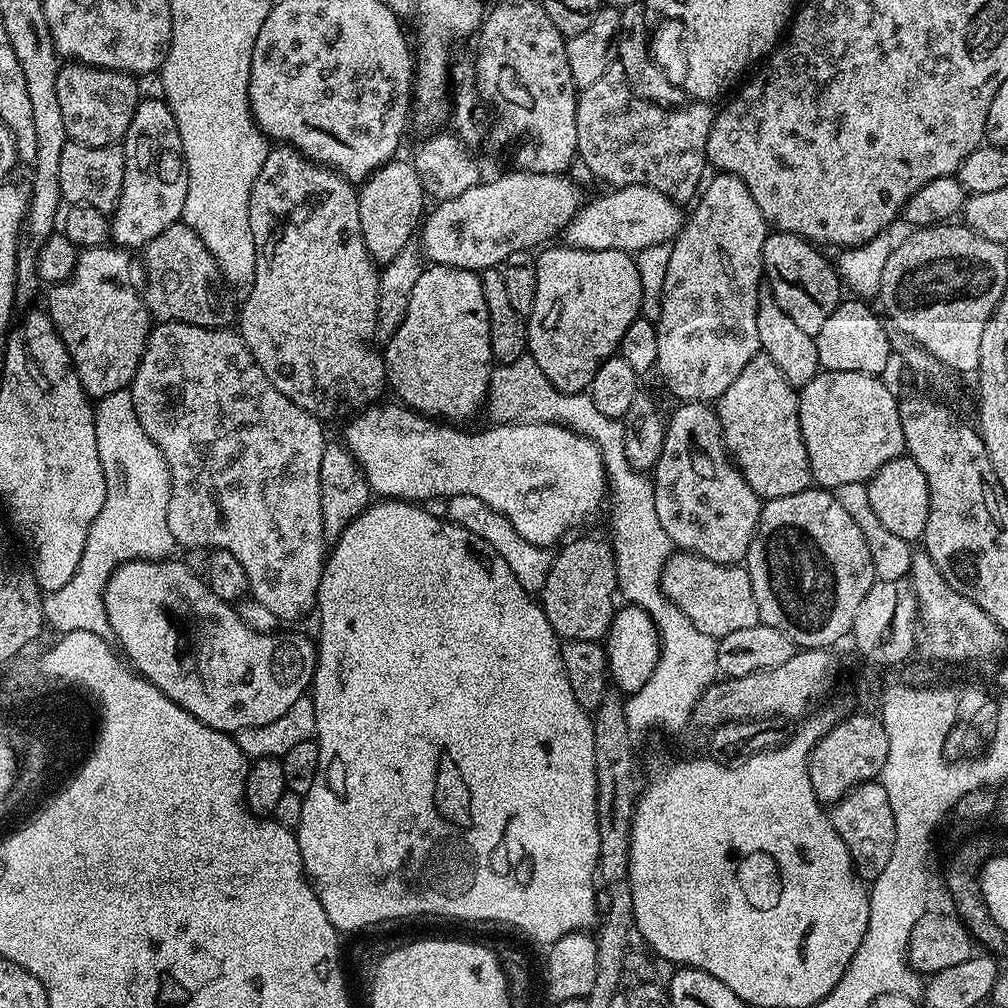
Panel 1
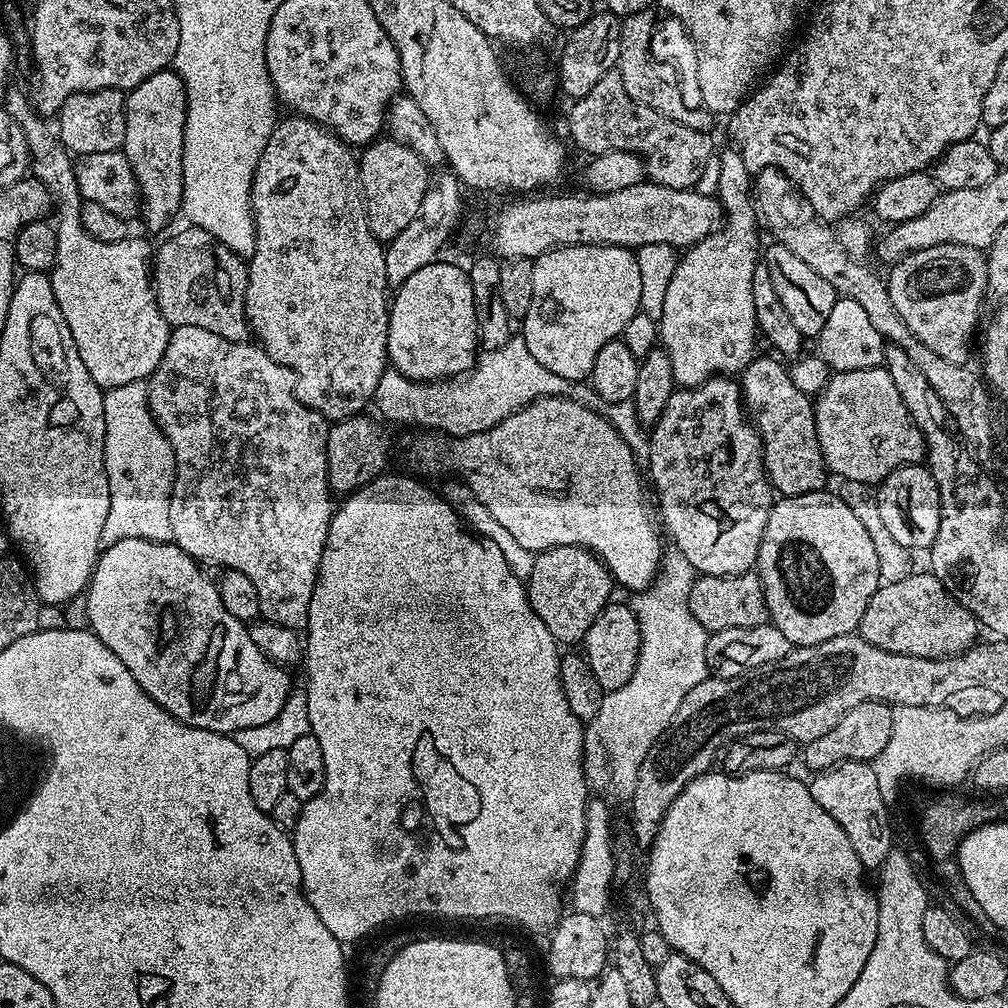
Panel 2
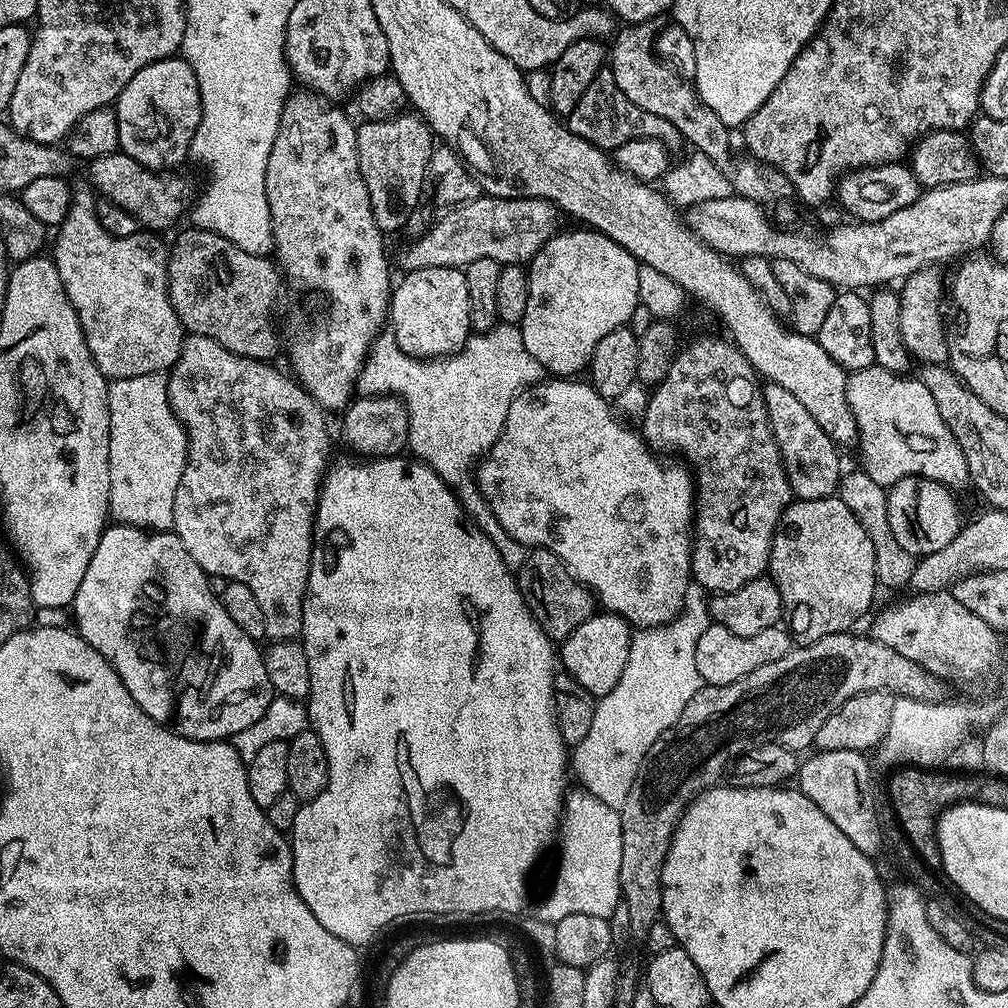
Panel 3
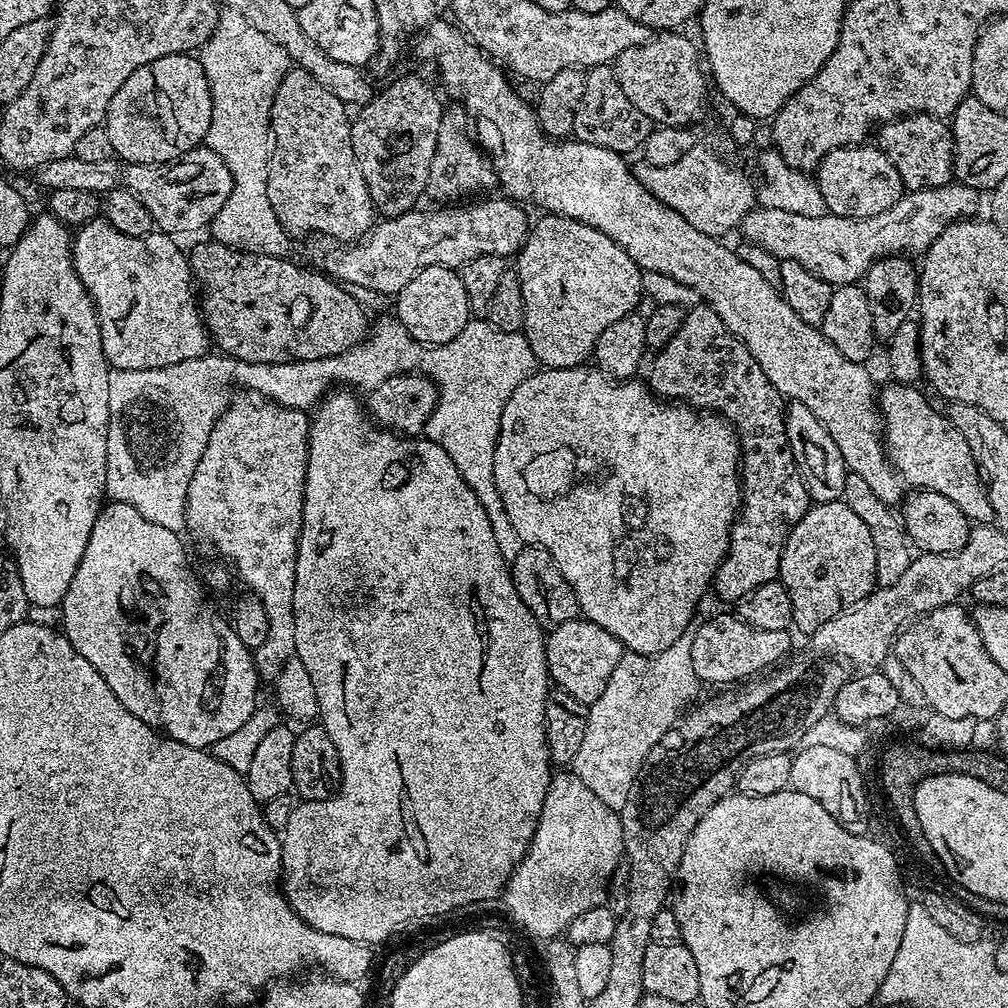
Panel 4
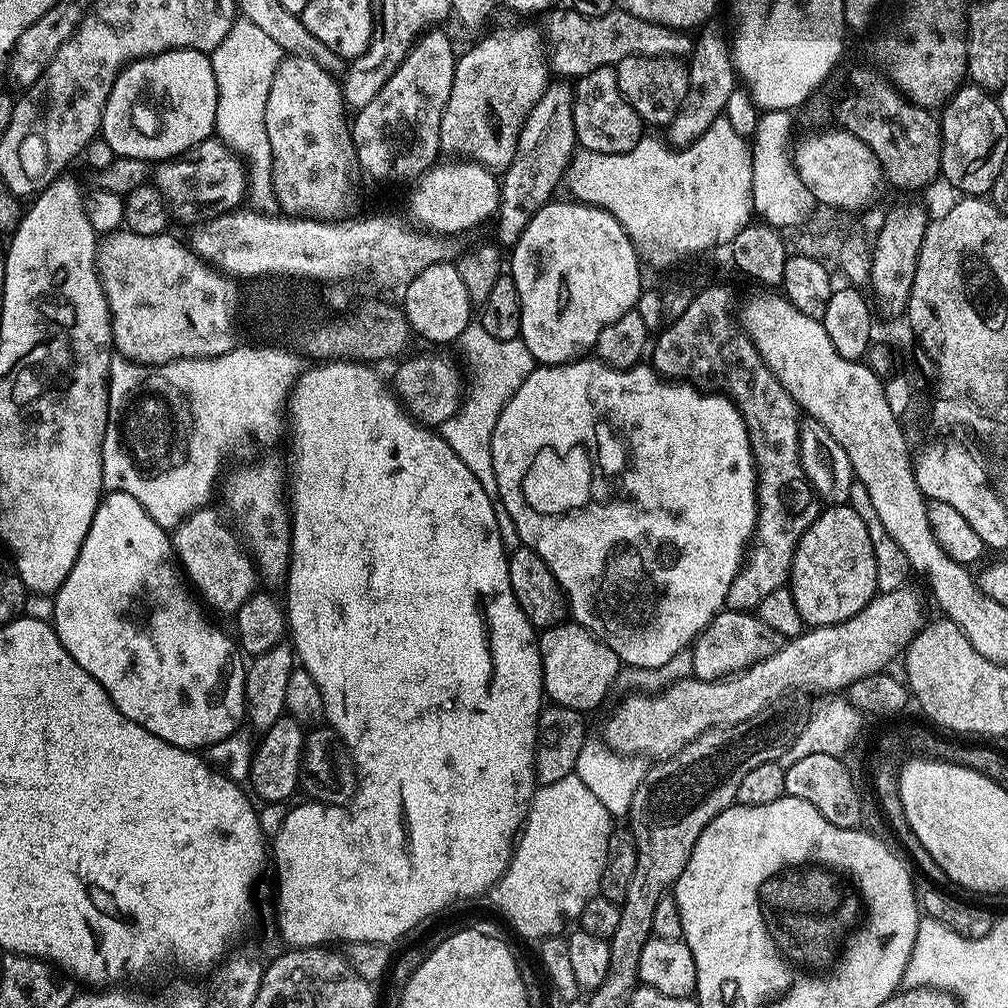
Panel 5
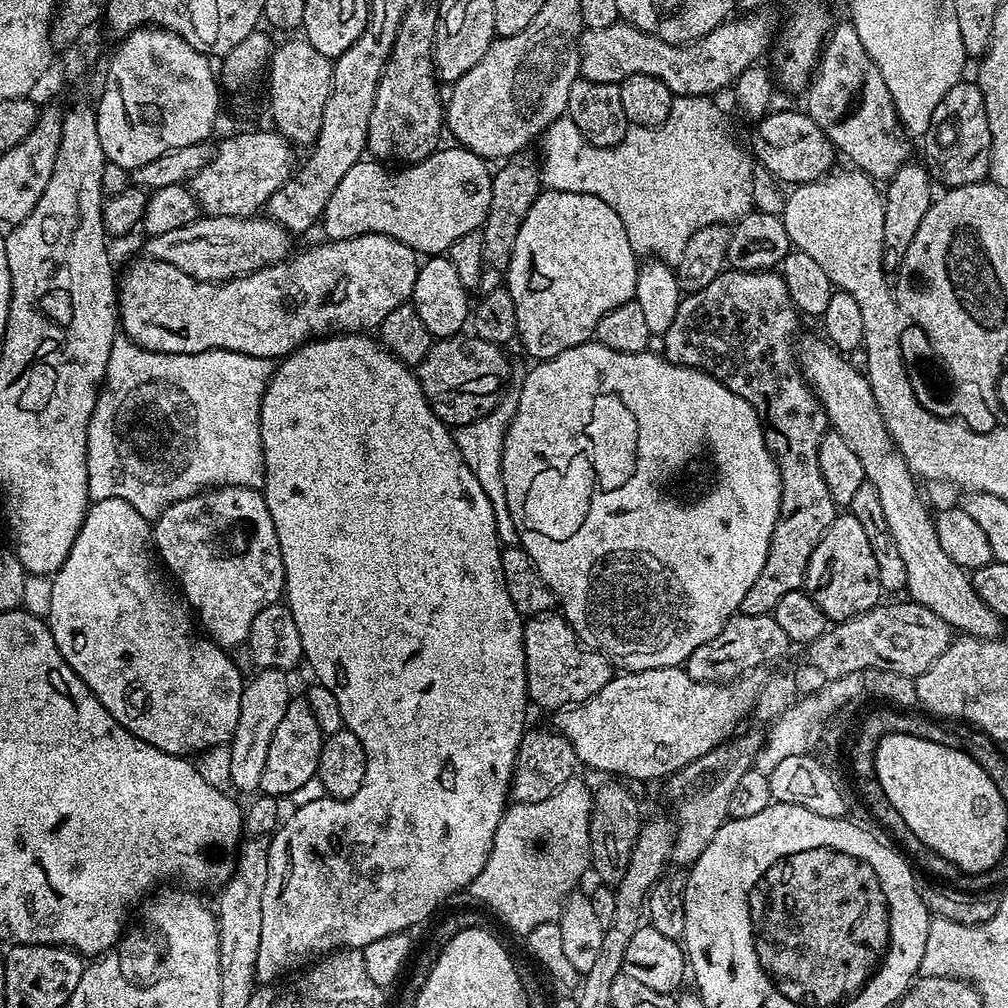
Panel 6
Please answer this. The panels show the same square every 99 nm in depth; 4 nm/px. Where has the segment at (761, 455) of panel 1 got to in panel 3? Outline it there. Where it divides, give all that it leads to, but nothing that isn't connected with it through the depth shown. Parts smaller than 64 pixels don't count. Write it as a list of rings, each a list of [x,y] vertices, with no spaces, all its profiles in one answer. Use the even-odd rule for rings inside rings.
[[[771,382],[765,383],[763,389],[772,433],[782,454],[793,497],[796,500],[821,500],[833,495],[840,487],[842,475],[836,441],[829,438],[818,422],[814,422],[814,414],[810,414],[810,410],[806,410],[806,406],[802,406],[802,402],[790,394],[790,390]]]

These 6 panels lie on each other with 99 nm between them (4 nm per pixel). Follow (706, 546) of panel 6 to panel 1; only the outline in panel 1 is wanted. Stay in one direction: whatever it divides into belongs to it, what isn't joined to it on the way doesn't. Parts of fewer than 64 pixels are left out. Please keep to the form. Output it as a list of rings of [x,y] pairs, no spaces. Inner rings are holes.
[[[376,402],[371,406],[355,413],[347,421],[348,424],[344,428],[344,437],[342,443],[348,449],[348,453],[358,462],[358,466],[364,472],[364,479],[367,480],[369,489],[377,497],[386,500],[406,500],[409,502],[428,502],[424,500],[436,500],[439,496],[473,496],[476,500],[481,500],[485,509],[491,510],[497,517],[506,521],[507,527],[513,533],[522,538],[526,538],[526,542],[538,544],[541,546],[552,546],[555,540],[563,541],[571,528],[576,528],[579,524],[584,524],[600,507],[605,507],[606,493],[608,490],[608,478],[604,474],[604,463],[602,462],[602,454],[598,450],[598,446],[590,438],[586,438],[582,434],[578,434],[574,430],[565,428],[562,424],[497,424],[493,423],[492,428],[484,428],[481,432],[463,432],[463,427],[453,426],[448,422],[437,422],[435,419],[429,418],[423,412],[416,412],[413,408],[409,408],[399,402],[391,402],[392,404],[384,404],[385,402]]]

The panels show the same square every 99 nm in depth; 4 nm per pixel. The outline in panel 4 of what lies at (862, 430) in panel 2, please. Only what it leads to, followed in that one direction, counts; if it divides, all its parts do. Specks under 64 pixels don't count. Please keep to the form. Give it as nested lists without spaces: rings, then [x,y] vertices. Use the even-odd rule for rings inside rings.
[[[888,382],[878,392],[878,412],[882,417],[882,439],[892,461],[892,467],[902,477],[905,485],[916,490],[946,494],[958,510],[973,525],[987,524],[993,519],[988,491],[980,483],[970,446],[958,434],[951,420],[940,412],[908,382]]]

